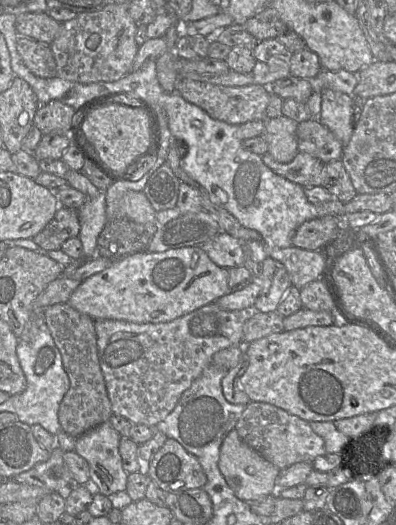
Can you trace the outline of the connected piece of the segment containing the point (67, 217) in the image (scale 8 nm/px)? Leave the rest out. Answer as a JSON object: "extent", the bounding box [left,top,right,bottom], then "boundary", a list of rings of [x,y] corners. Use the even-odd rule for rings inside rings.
{"extent":[32,206,80,251],"boundary":[[[59,206],[54,218],[32,240],[46,251],[59,250],[63,243],[80,233],[77,210]]]}

